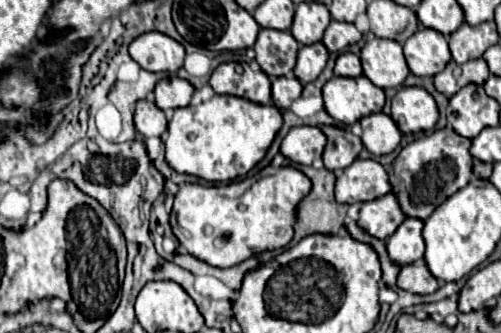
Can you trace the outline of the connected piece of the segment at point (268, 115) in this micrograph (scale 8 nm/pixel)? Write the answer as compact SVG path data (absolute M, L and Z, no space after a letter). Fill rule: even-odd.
M216 94L208 102L202 102L198 106L186 106L176 108L174 116L168 124L168 132L164 136L166 144L166 162L176 170L184 174L194 174L198 178L210 180L210 182L226 182L240 176L246 176L268 152L276 132L282 126L282 112L276 106L264 106L256 104L246 98L238 96L220 96Z

